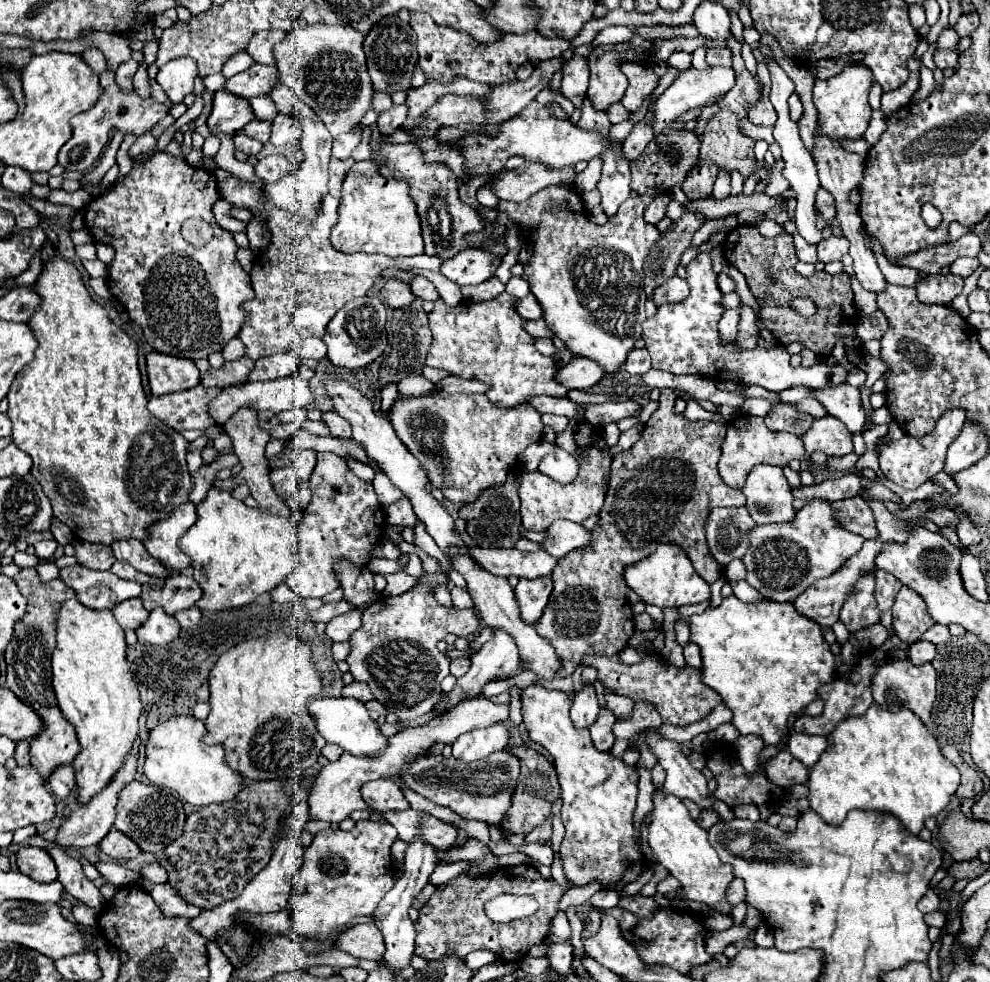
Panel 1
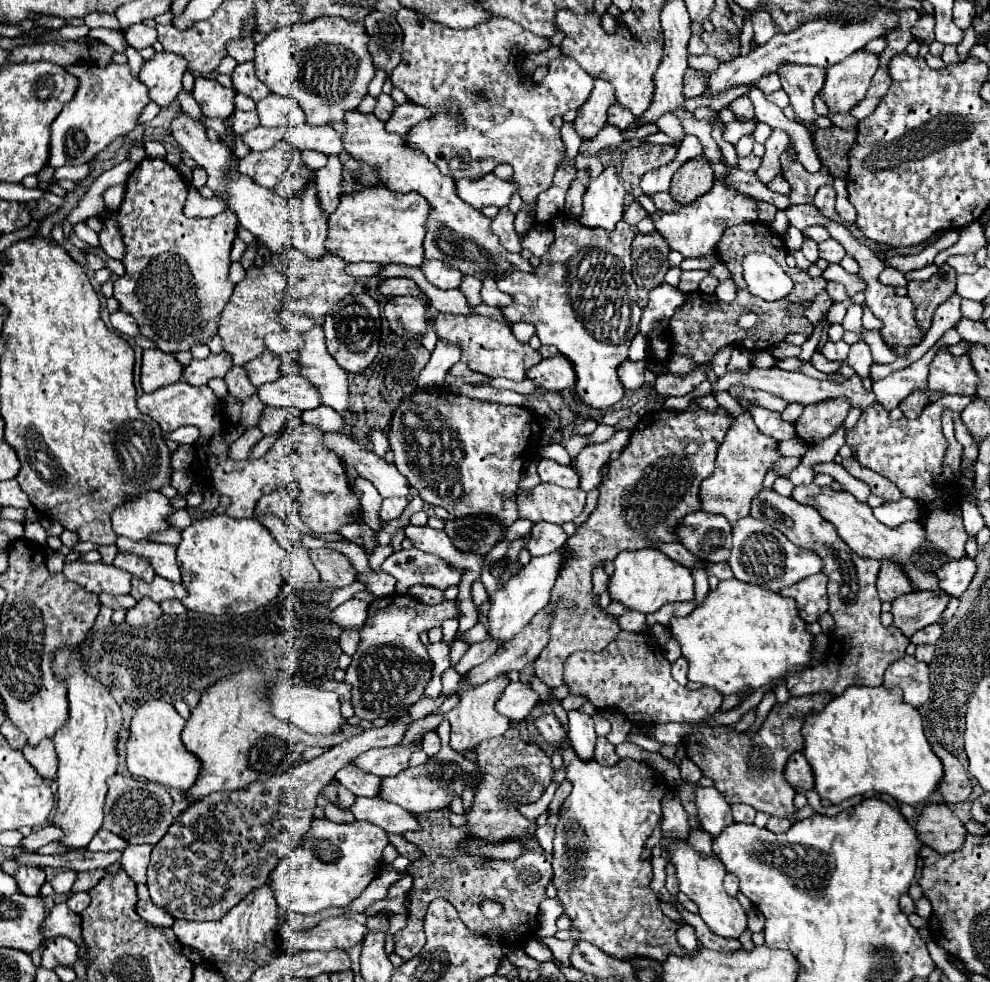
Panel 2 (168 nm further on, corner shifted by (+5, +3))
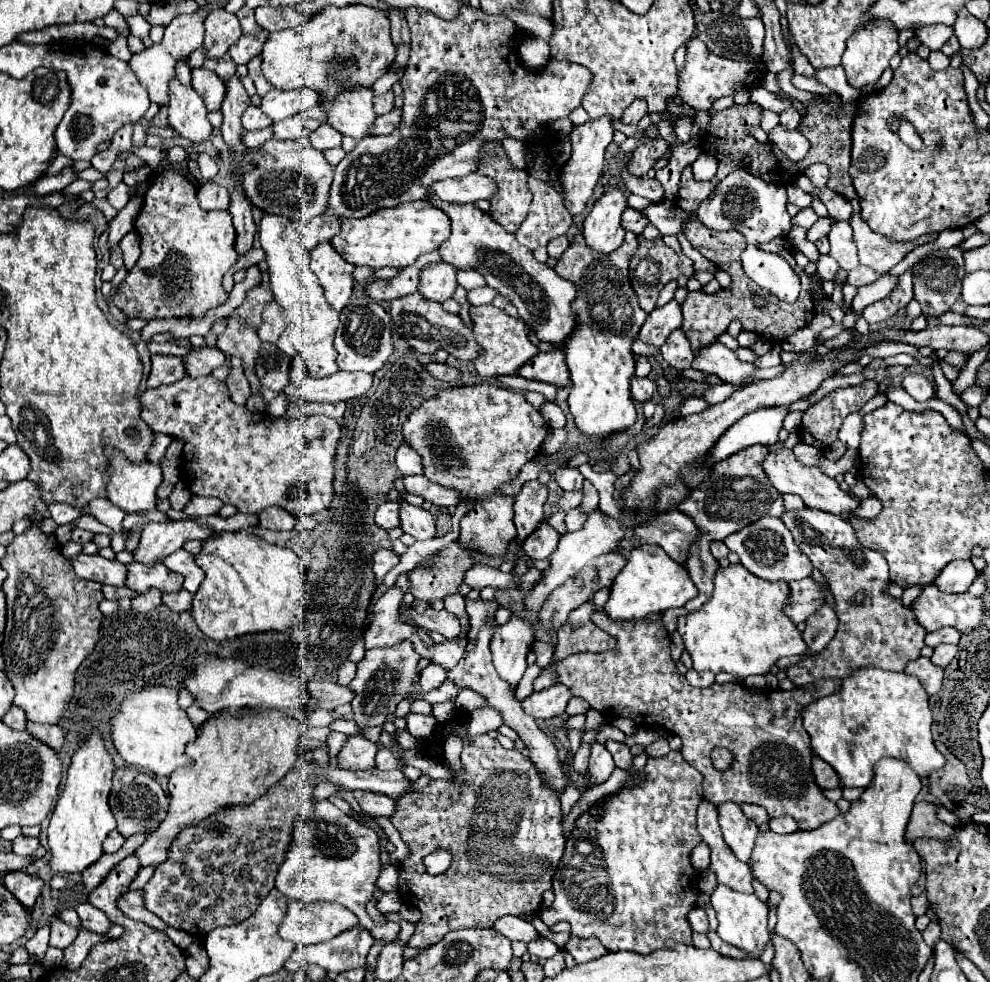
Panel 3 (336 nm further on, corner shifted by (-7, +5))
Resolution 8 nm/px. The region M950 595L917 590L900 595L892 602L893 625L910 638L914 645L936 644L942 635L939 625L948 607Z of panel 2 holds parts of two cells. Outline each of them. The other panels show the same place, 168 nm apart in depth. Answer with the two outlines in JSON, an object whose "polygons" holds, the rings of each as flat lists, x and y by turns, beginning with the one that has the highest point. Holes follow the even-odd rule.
{"polygons":[[[927,590,900,595,892,602,893,625,910,638,923,627,939,624,950,598]],[[932,624,930,626,923,627,917,633,914,633,910,637,910,642,914,645,926,645,926,644,936,644,936,641,940,639,942,635,943,627,939,624]]]}

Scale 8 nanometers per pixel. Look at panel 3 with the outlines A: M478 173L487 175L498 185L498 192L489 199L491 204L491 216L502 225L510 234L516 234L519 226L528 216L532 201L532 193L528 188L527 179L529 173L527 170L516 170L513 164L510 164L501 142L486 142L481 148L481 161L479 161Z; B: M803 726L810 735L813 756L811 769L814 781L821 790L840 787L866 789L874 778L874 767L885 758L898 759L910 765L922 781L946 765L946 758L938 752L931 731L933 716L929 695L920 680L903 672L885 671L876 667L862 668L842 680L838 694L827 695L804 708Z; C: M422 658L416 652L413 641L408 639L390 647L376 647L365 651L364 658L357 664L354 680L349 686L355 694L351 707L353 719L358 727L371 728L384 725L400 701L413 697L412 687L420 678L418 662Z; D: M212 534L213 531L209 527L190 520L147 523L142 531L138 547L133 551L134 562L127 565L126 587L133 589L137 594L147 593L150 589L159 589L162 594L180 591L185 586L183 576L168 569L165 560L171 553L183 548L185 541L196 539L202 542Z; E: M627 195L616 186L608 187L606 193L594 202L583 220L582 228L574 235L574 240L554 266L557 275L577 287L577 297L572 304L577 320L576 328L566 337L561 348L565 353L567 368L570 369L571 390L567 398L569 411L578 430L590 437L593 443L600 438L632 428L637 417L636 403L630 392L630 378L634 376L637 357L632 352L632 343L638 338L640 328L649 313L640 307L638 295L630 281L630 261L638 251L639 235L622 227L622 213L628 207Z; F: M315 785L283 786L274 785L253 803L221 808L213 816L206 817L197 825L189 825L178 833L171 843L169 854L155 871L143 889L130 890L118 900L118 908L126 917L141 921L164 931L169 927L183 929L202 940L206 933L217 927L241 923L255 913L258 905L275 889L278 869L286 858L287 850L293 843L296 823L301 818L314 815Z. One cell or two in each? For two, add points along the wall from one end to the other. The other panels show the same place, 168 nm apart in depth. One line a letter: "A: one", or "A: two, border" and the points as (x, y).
A: one
B: two, border (813, 754), (817, 754), (834, 771), (841, 786)
C: one
D: two, border (134, 561), (136, 560), (146, 565), (152, 565), (158, 561), (164, 562)
E: two, border (582, 227), (585, 242), (596, 251), (605, 253), (616, 248), (623, 241), (627, 231)
F: two, border (143, 889), (142, 903), (159, 916), (167, 926)

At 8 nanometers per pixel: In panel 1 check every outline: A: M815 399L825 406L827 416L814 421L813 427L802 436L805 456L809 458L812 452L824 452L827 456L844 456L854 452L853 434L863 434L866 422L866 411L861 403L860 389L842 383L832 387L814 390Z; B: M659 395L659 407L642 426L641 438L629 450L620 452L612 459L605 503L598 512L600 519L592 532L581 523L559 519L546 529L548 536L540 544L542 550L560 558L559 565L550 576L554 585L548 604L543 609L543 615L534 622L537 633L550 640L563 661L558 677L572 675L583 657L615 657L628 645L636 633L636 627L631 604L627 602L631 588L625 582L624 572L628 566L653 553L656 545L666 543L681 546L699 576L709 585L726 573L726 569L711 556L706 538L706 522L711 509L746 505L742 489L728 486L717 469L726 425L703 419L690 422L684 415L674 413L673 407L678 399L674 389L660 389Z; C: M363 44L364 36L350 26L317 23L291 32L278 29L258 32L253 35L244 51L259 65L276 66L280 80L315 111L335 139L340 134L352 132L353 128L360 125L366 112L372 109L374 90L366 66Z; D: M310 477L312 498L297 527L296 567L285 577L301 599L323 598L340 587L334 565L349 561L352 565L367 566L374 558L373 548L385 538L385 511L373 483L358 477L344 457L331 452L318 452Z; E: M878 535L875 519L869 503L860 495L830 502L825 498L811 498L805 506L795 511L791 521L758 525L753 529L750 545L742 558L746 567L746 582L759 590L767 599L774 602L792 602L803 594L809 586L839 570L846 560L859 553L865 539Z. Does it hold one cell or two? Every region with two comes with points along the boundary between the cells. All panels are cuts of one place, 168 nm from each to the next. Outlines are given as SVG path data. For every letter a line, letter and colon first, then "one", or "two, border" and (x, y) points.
A: two, border (828, 415), (836, 417), (852, 434)
B: two, border (592, 532), (590, 541), (586, 546), (573, 549), (560, 559)
C: two, border (288, 32), (273, 49), (276, 65)
D: one
E: two, border (832, 502), (833, 514), (838, 521), (849, 531), (859, 534), (864, 539)

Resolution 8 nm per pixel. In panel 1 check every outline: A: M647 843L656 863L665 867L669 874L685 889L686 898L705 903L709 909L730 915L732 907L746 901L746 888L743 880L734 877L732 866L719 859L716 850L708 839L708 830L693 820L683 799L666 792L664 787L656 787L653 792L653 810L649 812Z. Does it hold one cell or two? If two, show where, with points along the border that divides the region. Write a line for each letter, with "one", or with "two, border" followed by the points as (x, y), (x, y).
A: two, border (734, 877), (726, 885), (724, 893), (724, 900), (731, 907)

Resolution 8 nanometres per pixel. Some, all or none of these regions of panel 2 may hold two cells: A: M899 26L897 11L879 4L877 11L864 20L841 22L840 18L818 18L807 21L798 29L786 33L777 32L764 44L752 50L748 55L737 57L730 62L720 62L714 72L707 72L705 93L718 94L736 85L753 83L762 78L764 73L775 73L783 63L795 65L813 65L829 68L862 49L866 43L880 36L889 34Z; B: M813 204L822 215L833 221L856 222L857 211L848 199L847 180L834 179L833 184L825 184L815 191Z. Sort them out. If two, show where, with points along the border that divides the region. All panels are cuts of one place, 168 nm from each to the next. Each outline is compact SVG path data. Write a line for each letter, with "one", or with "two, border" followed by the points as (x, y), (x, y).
A: one
B: two, border (831, 184), (835, 192), (835, 211), (843, 220)

